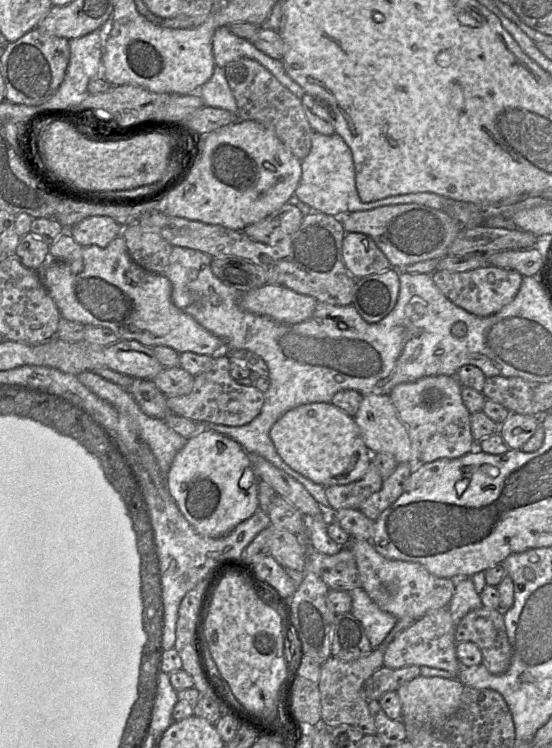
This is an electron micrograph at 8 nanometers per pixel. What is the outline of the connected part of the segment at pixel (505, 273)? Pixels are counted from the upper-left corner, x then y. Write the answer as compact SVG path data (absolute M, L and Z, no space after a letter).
M491 265L466 272L436 270L431 276L435 285L453 304L478 317L491 316L509 304L517 295L523 279L517 271Z

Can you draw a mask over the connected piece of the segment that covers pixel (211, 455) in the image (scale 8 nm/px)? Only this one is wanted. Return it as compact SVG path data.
M214 430L187 439L166 477L169 492L181 513L197 532L208 537L223 536L254 514L259 507L259 480L243 447Z

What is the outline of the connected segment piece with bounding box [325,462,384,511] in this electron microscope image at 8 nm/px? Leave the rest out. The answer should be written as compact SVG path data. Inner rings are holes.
M371 462L366 474L358 481L346 485L333 485L325 488L332 511L358 509L372 494L382 488L383 479L377 467Z

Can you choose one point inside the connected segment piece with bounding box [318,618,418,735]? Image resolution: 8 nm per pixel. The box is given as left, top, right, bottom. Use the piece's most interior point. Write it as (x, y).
(340, 684)

